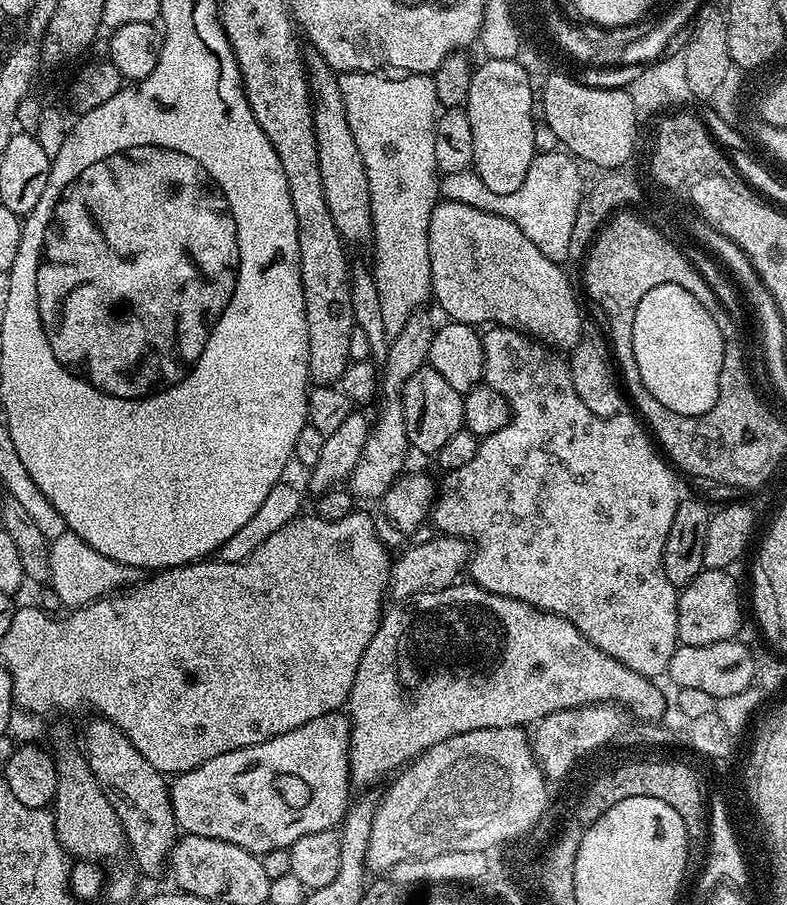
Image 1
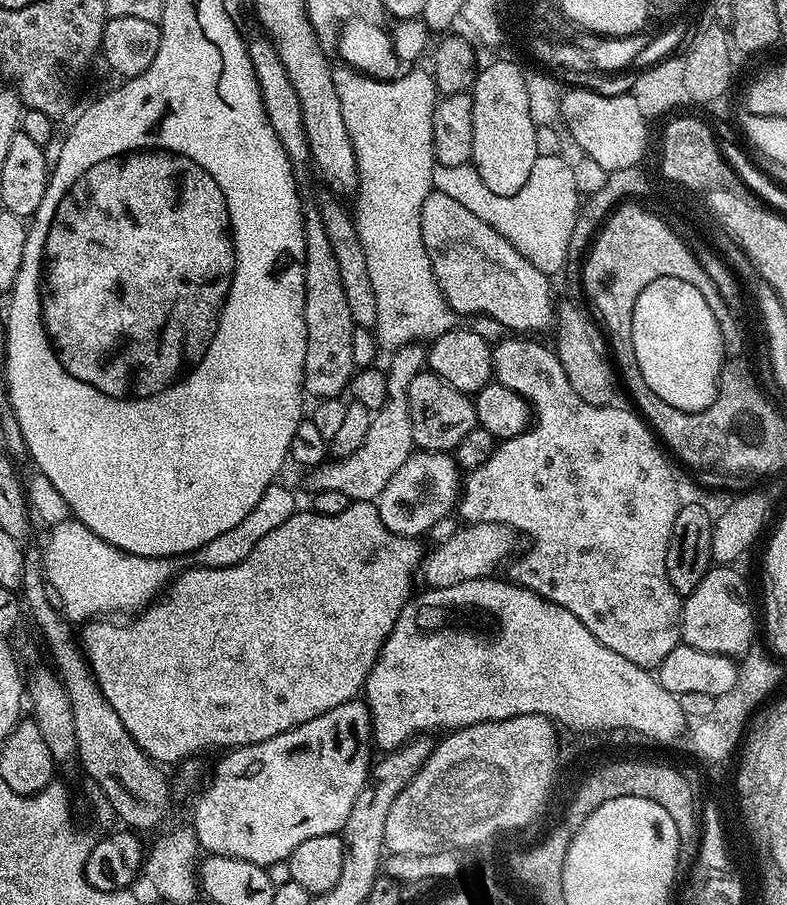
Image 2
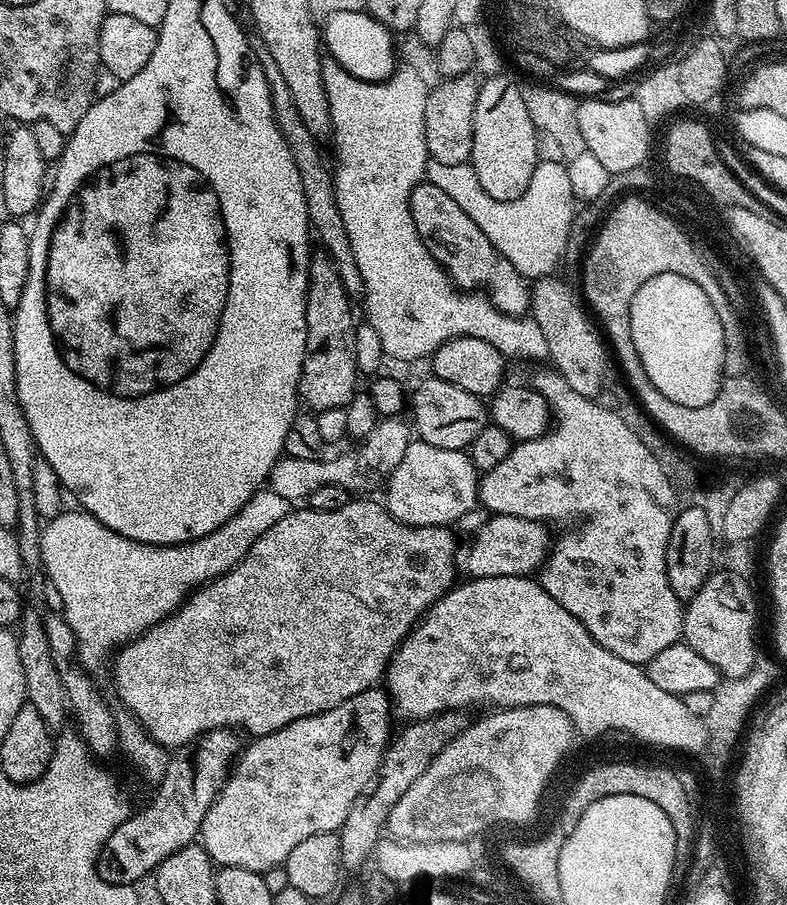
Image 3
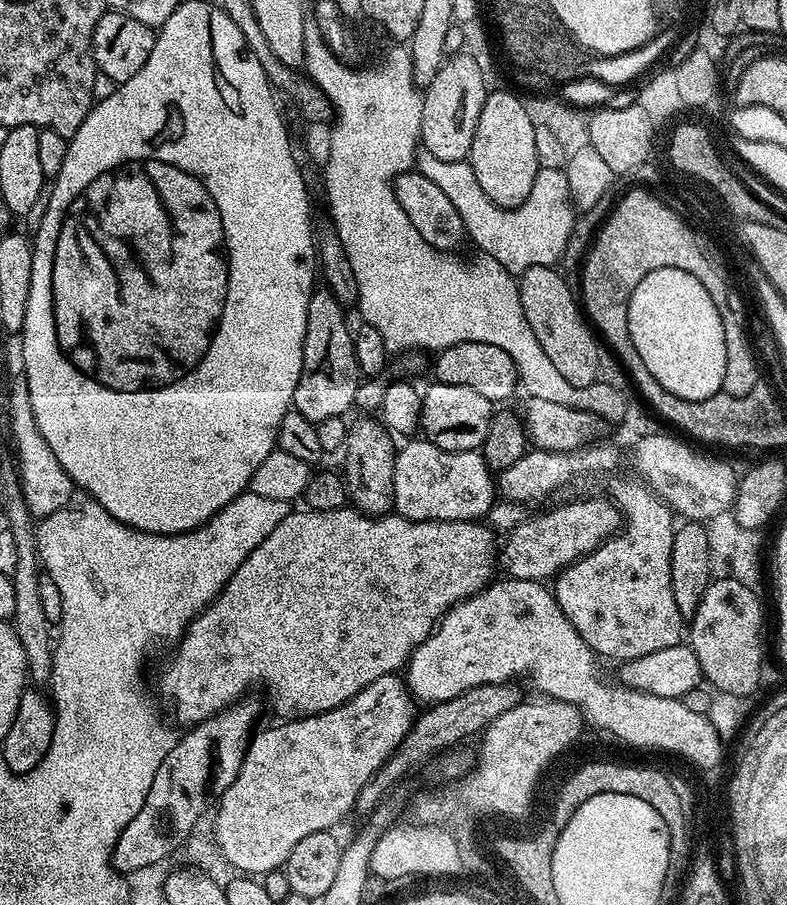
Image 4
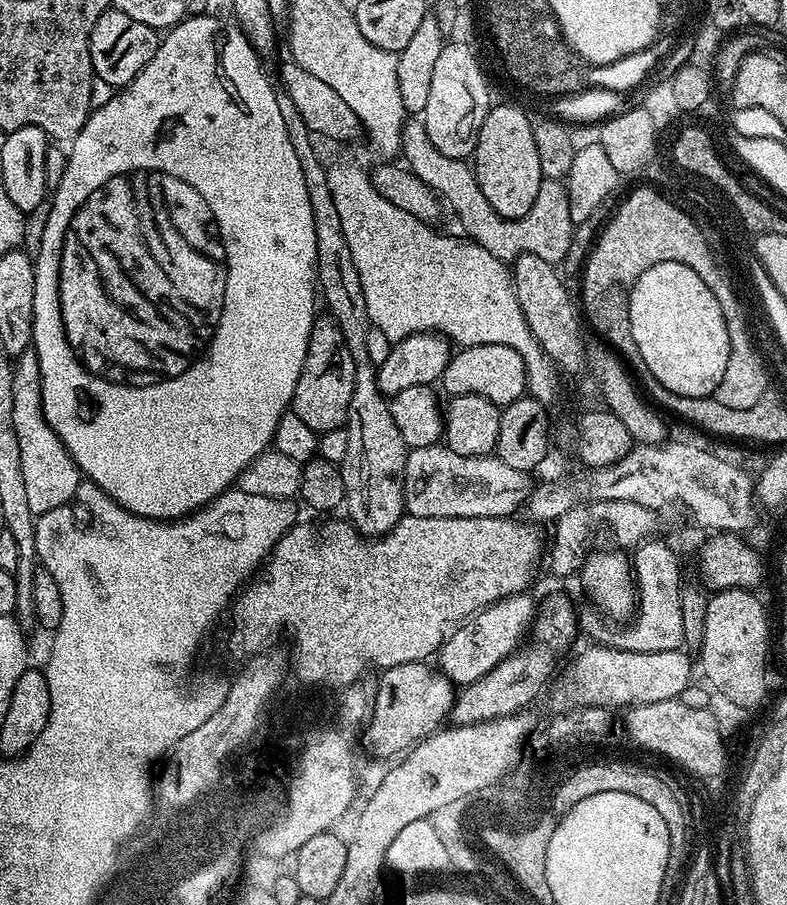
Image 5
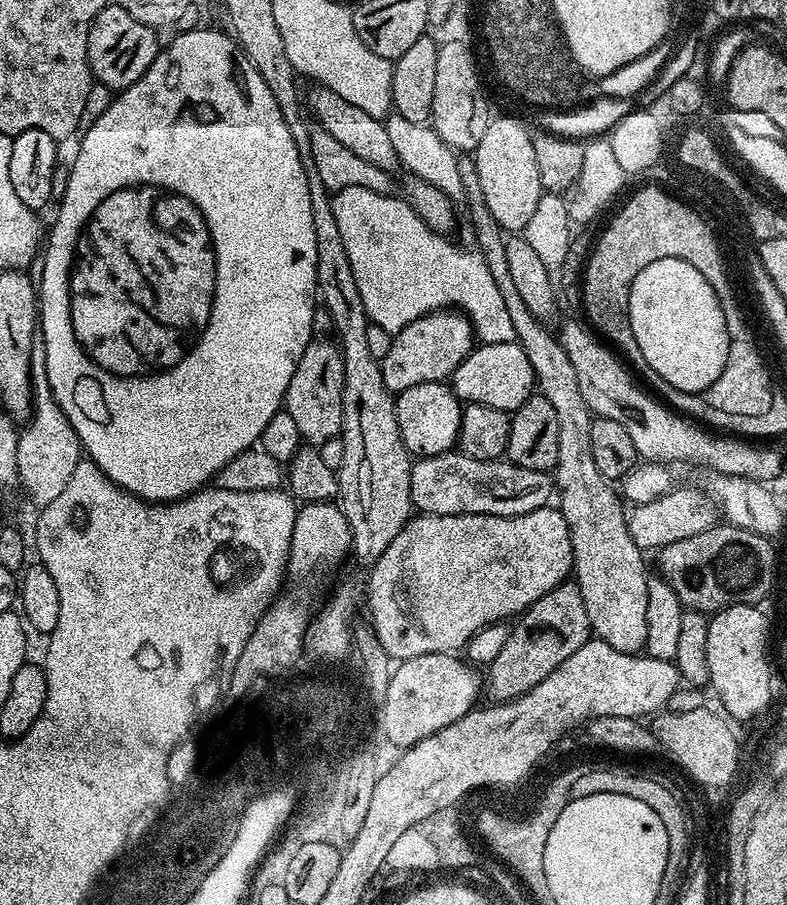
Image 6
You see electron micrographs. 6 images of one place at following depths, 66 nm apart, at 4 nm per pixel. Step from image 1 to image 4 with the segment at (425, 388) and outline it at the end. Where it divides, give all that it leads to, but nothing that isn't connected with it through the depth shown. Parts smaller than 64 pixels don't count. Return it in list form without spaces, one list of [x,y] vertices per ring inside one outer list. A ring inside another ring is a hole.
[[[432,382],[428,389],[423,389],[420,398],[420,428],[423,439],[450,452],[475,452],[483,449],[493,415],[493,401],[483,394],[477,394],[471,386],[450,386]]]

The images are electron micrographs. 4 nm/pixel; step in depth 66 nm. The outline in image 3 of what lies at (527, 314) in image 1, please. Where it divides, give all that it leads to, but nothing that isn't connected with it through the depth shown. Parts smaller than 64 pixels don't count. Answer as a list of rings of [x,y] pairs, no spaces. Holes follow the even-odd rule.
[[[421,182],[412,191],[410,214],[426,250],[443,266],[453,284],[468,290],[486,290],[496,307],[508,316],[523,317],[529,311],[529,281],[502,258],[488,235],[478,230],[478,225],[440,187]]]

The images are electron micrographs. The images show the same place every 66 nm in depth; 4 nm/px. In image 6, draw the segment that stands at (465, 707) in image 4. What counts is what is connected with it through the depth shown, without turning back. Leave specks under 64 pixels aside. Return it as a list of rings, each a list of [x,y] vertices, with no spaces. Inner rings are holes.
[[[575,582],[559,584],[554,590],[542,594],[508,628],[508,637],[502,650],[486,668],[486,696],[492,702],[513,700],[538,686],[542,678],[554,674],[574,650],[578,650],[593,635],[586,606],[582,602],[580,587]]]

